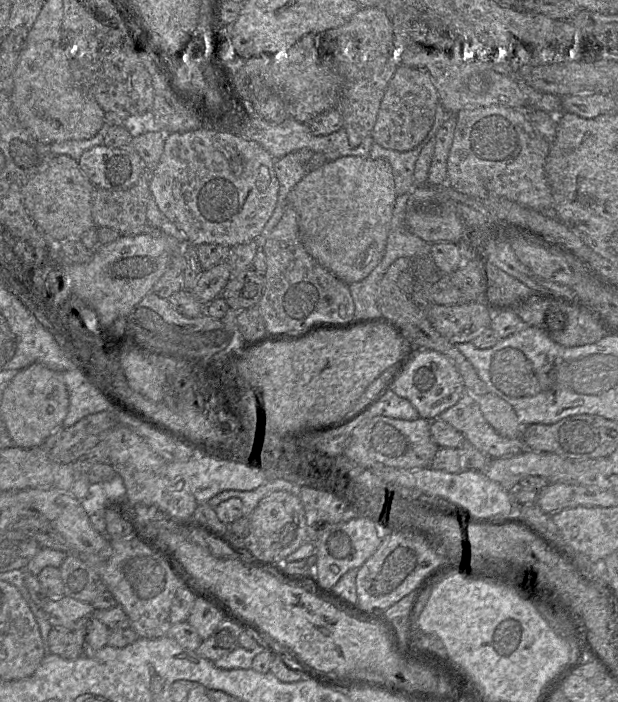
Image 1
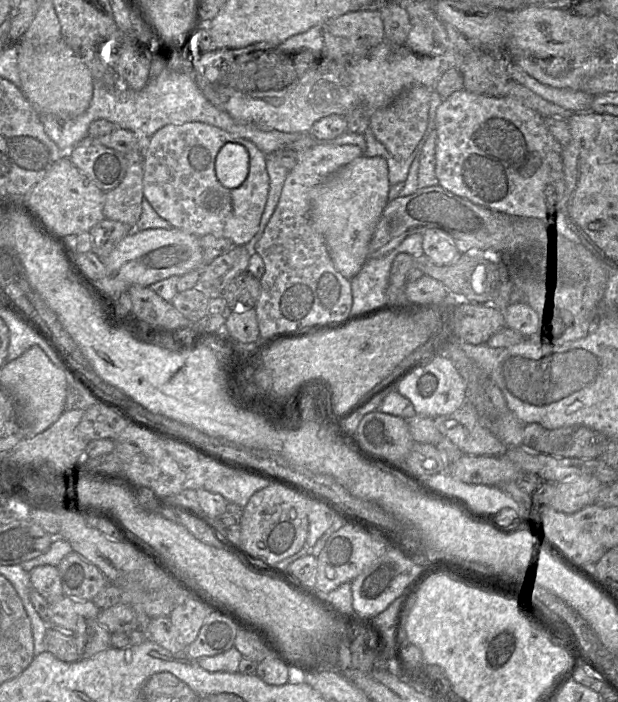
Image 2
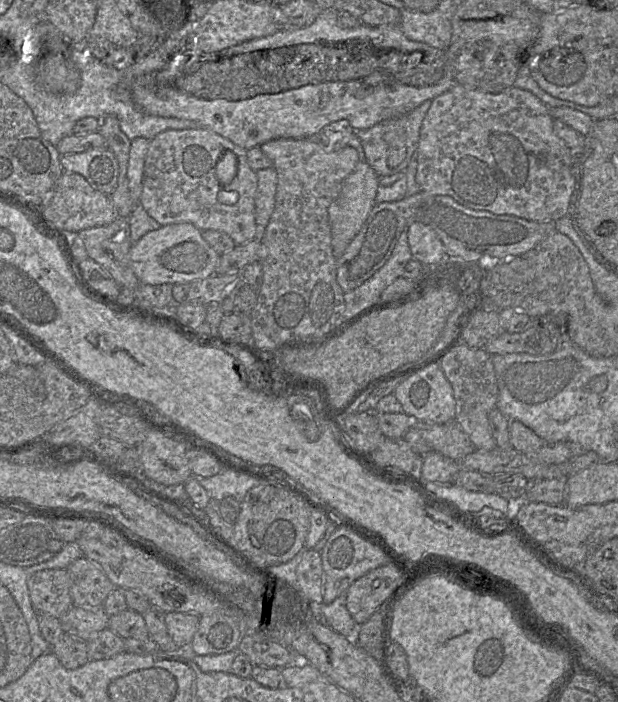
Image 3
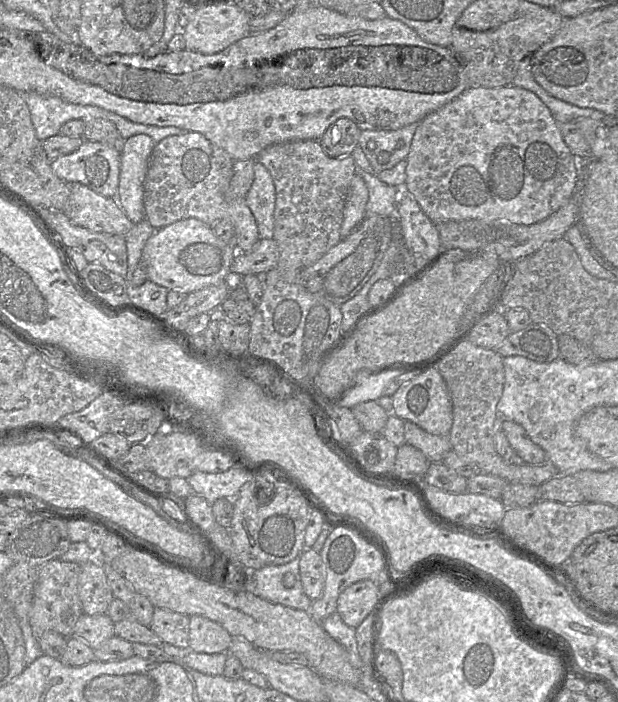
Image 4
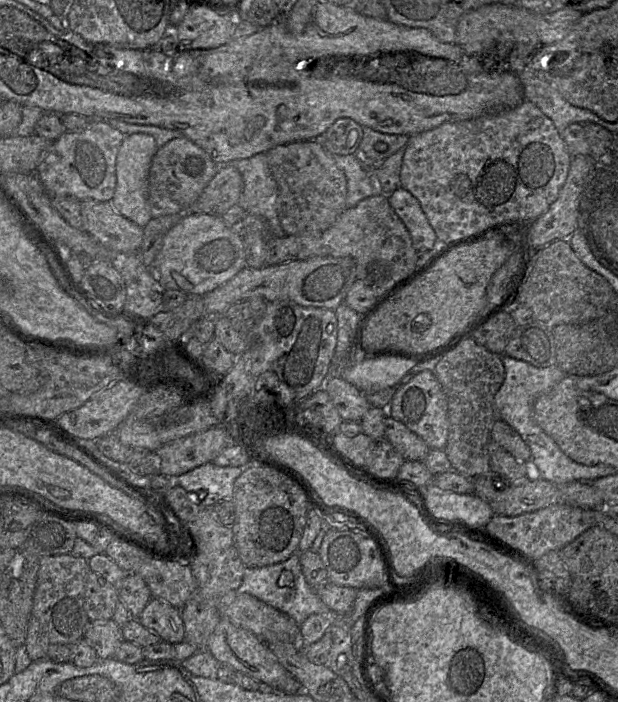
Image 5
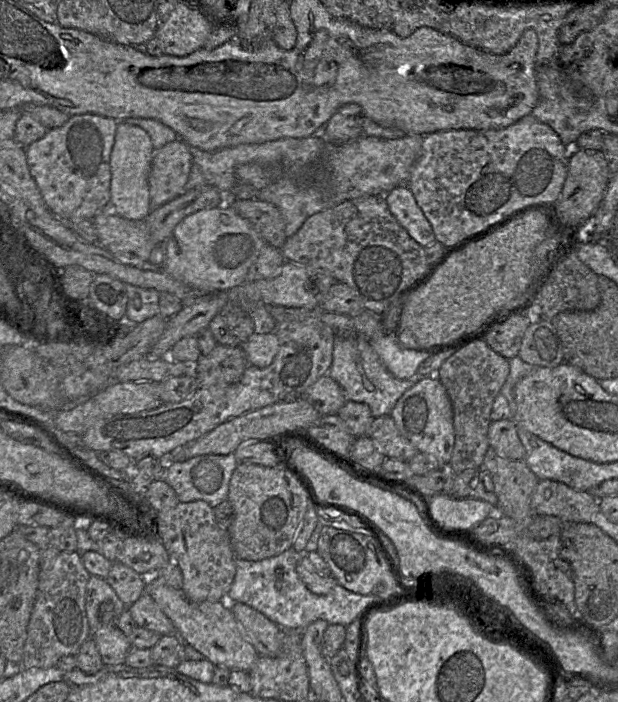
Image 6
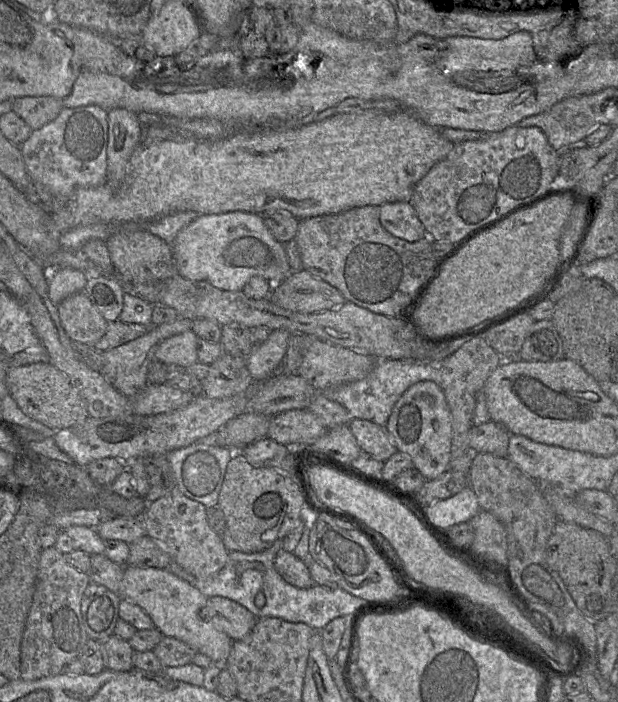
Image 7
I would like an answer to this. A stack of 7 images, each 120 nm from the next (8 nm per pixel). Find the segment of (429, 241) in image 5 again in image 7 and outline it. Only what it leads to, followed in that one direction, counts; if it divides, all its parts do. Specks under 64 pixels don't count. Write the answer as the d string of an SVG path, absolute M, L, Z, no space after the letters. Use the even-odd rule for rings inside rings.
M410 202L382 204L379 220L390 234L408 242L416 242L428 236Z

